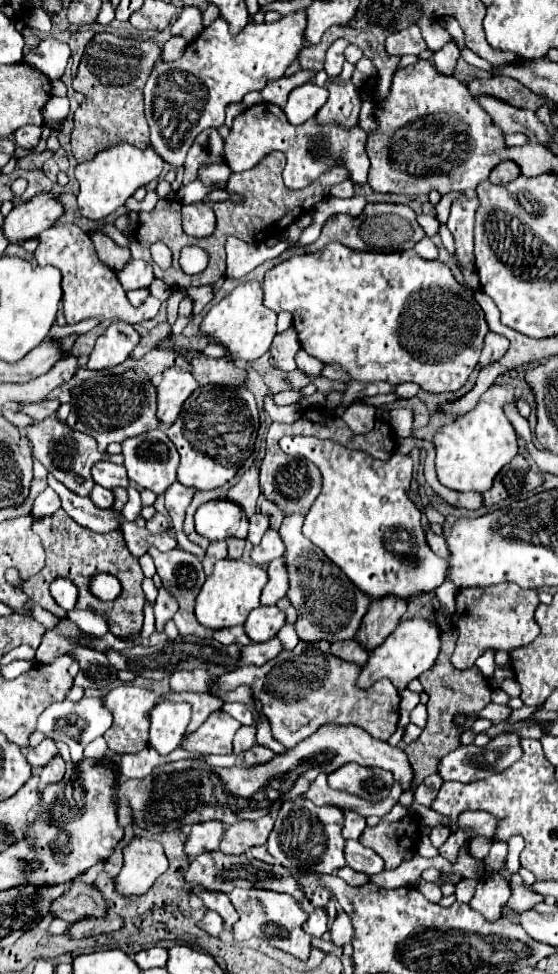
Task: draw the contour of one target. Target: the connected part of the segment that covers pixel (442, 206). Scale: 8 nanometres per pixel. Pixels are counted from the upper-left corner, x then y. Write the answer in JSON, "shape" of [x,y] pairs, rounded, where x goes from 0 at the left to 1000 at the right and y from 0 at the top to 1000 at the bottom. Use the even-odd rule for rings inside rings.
{"shape":[[[801,198],[801,200],[794,200],[790,202],[790,206],[783,208],[783,225],[787,225],[787,229],[797,229],[801,227],[801,223],[805,223],[805,215],[808,215],[808,208],[815,206],[815,204],[823,204],[823,202],[830,202],[830,198]]]}

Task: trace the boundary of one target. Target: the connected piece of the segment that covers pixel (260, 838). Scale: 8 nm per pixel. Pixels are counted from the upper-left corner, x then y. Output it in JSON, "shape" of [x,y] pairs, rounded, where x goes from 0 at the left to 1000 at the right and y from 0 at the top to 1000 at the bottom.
{"shape":[[[475,837],[461,843],[428,843],[425,847],[410,847],[403,851],[403,859],[400,859],[392,872],[400,876],[414,876],[414,878],[439,876],[443,870],[475,868],[486,851],[489,851],[489,841],[482,837]]]}

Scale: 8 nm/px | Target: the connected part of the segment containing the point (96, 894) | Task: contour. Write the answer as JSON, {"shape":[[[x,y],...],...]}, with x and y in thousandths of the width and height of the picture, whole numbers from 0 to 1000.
{"shape":[[[142,902],[124,913],[124,917],[109,919],[106,925],[91,929],[91,937],[99,941],[116,944],[120,948],[134,948],[156,939],[188,941],[192,939],[188,935],[192,935],[192,929],[181,915],[170,909],[149,907]]]}

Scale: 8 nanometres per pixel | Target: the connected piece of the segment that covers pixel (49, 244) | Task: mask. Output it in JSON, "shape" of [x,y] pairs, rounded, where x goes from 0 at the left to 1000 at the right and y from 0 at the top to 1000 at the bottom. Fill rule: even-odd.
{"shape":[[[95,231],[81,235],[70,243],[63,268],[66,272],[95,272],[113,280],[113,317],[124,334],[163,325],[177,325],[185,330],[224,328],[231,332],[253,332],[278,325],[285,319],[289,309],[278,305],[267,305],[253,315],[238,315],[231,311],[210,280],[177,268],[159,241],[138,231]]]}

